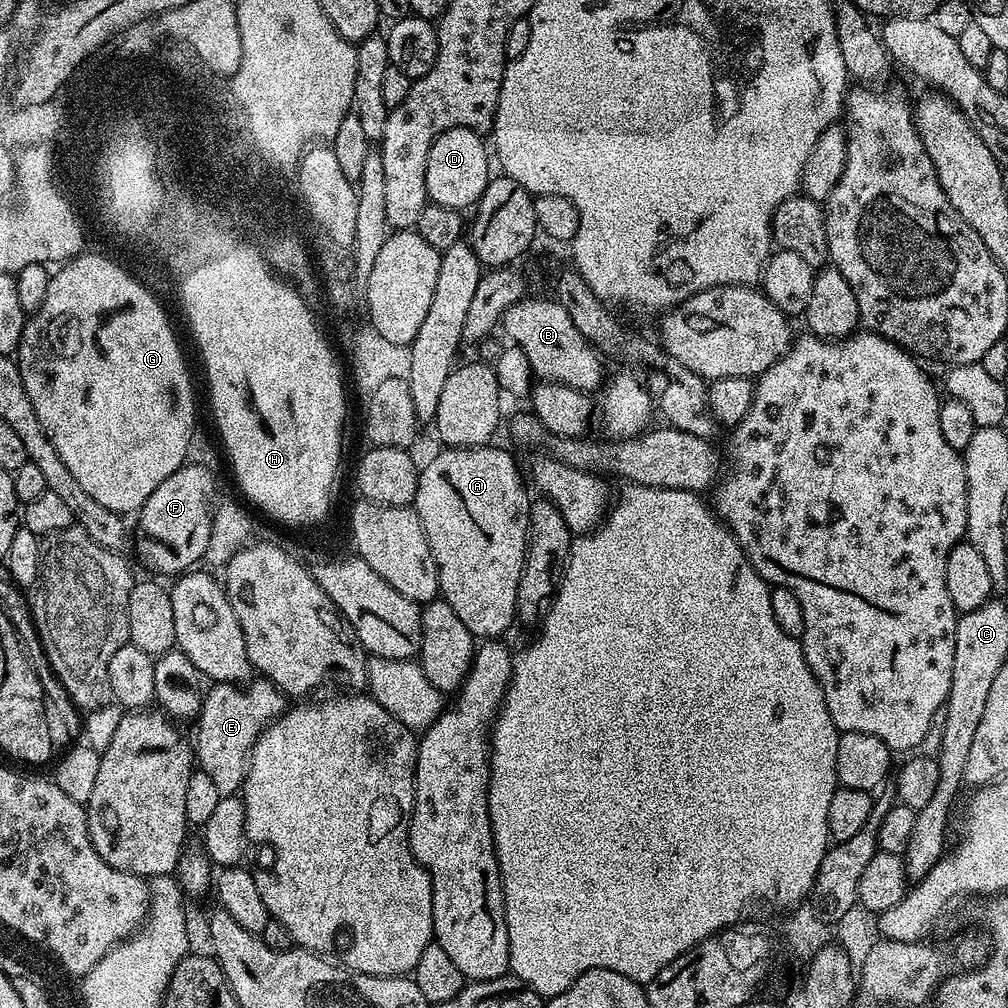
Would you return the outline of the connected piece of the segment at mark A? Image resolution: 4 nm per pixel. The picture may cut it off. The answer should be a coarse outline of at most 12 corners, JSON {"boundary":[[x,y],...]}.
{"boundary":[[504,448],[419,469],[439,595],[476,638],[516,620],[528,548]]}

